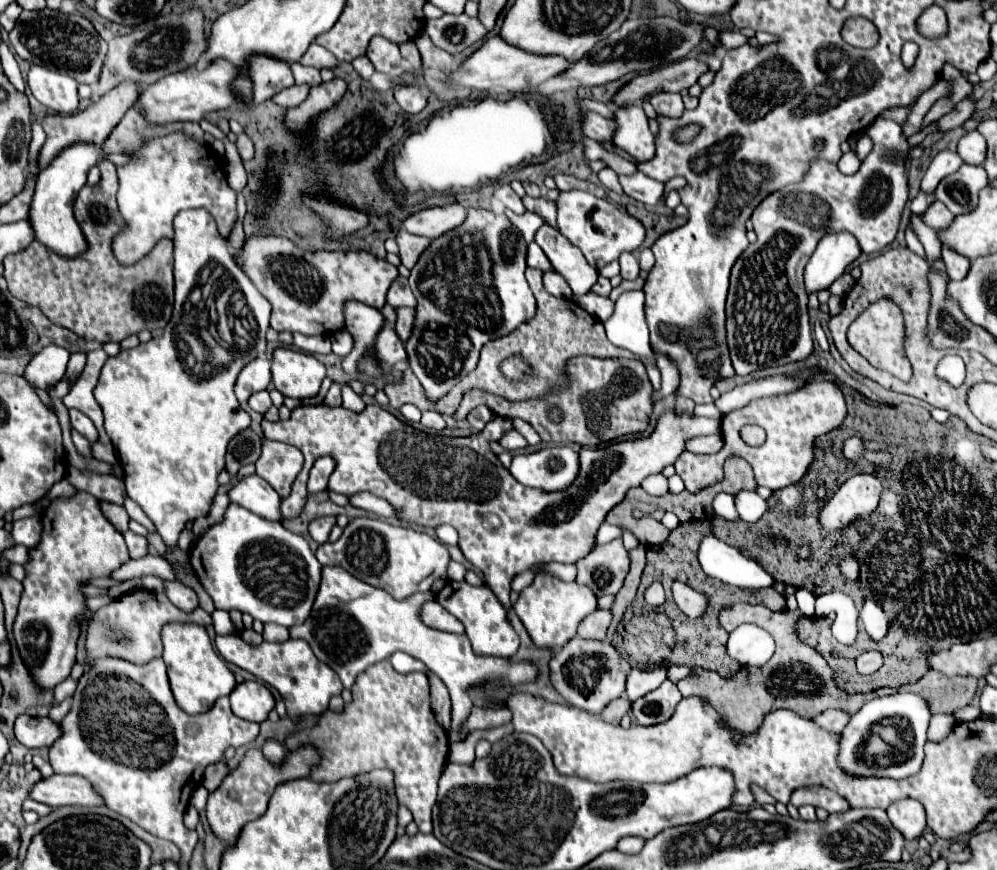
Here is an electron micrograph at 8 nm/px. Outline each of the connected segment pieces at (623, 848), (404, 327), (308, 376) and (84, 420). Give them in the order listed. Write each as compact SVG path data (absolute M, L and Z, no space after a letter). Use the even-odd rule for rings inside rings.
M627 836L627 838L621 838L619 844L617 844L617 850L623 852L623 854L639 854L639 850L643 848L645 840L639 840L635 836Z
M397 308L397 324L395 324L395 330L399 332L399 338L403 342L409 340L413 326L415 326L415 310L413 308Z
M277 348L273 352L271 372L275 388L283 396L299 400L317 396L325 378L325 366L317 358L293 348Z
M69 410L69 416L71 416L71 424L77 432L81 432L87 440L97 442L97 428L85 414L81 414L79 410Z

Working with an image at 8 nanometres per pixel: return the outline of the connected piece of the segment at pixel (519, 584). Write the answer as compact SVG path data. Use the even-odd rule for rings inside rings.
M527 570L527 572L519 574L519 576L515 576L515 580L513 580L511 588L513 588L515 592L521 592L523 588L527 588L527 586L531 586L531 584L533 584L533 578L535 578L535 572L533 572L533 570Z

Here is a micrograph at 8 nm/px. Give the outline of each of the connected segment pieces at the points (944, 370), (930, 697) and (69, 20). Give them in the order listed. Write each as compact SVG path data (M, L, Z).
M945 356L937 366L937 376L951 386L961 386L965 380L965 364L959 356Z
M927 672L919 682L901 686L899 692L913 692L921 696L923 700L927 700L931 714L955 714L959 708L971 704L977 692L977 680L975 678L945 678L945 676L939 676L937 672Z
M51 8L39 12L21 12L15 28L9 32L9 44L17 56L29 60L31 64L63 72L81 84L95 84L99 80L107 54L105 40L101 40L87 18L81 14L63 14Z

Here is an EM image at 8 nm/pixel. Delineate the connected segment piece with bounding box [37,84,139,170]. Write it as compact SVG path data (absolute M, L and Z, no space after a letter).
M121 84L119 88L113 88L109 94L101 96L97 102L91 104L91 108L87 108L85 112L77 112L77 114L51 114L43 118L43 130L47 134L47 140L41 148L37 166L39 170L45 170L47 164L51 164L51 160L63 152L65 148L73 146L73 144L103 144L103 140L109 136L109 132L115 128L115 124L125 116L125 112L133 106L133 102L137 100L139 88L135 88L135 84Z

